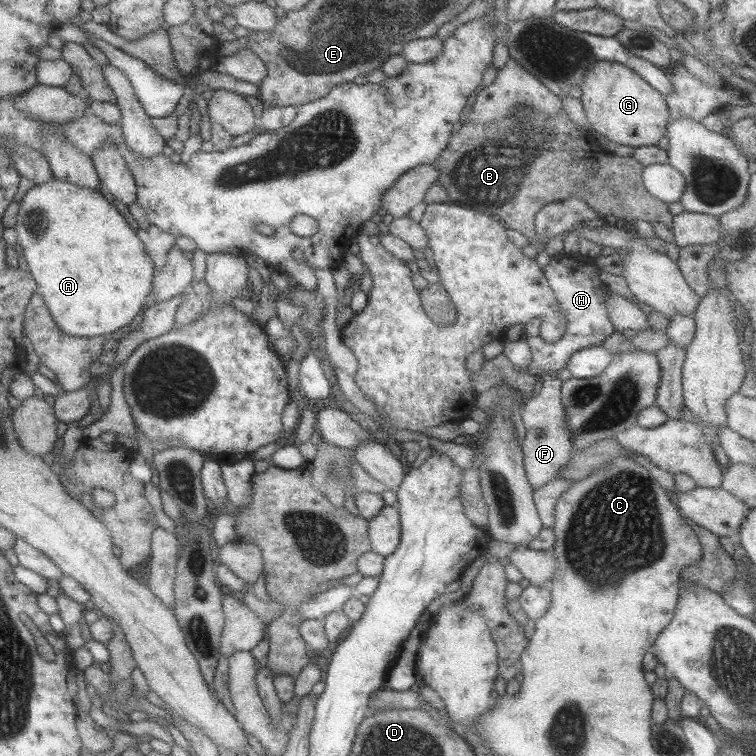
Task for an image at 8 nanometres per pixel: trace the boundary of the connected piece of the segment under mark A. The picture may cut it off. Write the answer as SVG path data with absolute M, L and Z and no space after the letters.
M52 177L42 184L35 184L24 193L22 201L20 202L20 210L18 210L17 224L14 227L17 232L17 242L22 246L24 258L29 264L29 270L33 279L37 284L37 293L42 295L49 312L57 325L73 337L95 337L96 335L110 334L120 330L126 326L146 304L147 296L153 290L153 278L155 277L155 264L151 256L146 252L145 246L137 232L132 229L124 216L120 214L120 210L115 205L110 204L96 189L91 189L85 186L80 186L71 182L66 182L61 178Z

